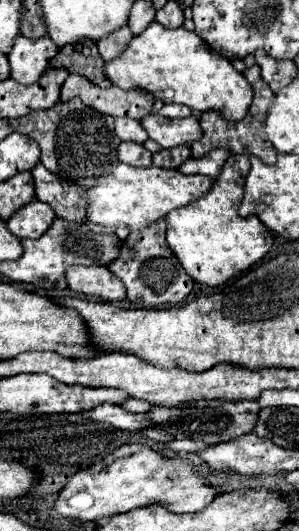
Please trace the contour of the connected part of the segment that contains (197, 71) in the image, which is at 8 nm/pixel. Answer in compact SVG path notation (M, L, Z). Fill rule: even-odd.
M152 22L140 36L134 36L124 54L106 62L104 70L112 84L124 90L140 88L152 92L162 102L184 104L198 114L216 110L230 122L242 120L254 98L252 86L248 86L232 62L208 48L196 32L188 32L186 28L168 30L158 22Z

